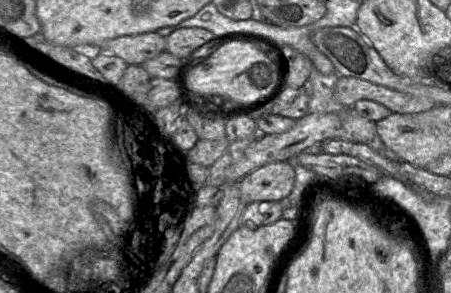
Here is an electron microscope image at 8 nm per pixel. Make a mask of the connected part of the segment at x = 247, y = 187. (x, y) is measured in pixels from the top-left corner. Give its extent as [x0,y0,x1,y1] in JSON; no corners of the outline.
[240,161,295,206]

